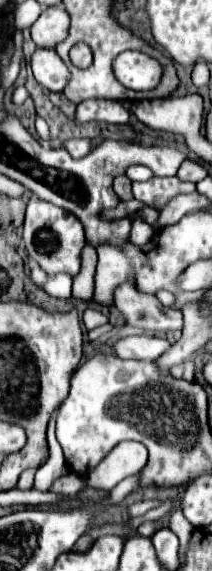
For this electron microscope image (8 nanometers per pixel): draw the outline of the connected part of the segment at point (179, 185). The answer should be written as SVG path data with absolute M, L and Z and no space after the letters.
M152 177L150 181L132 183L132 193L138 201L144 205L150 205L154 209L164 209L168 201L182 193L196 191L194 183L184 183L178 177Z

